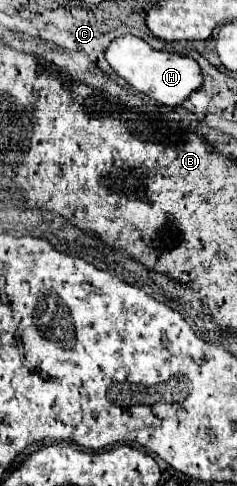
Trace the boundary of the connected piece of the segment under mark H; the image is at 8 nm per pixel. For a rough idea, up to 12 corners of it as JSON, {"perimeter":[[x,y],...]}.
{"perimeter":[[135,35],[105,49],[111,69],[163,105],[201,87],[195,59]]}

